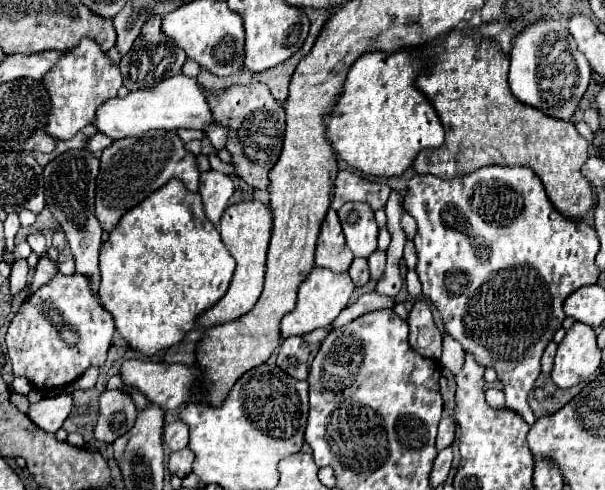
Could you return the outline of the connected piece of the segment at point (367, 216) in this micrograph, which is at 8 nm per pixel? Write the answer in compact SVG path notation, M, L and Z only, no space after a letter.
M346 203L338 211L346 245L354 257L370 257L376 251L376 237L379 227L374 221L374 213L366 203Z

